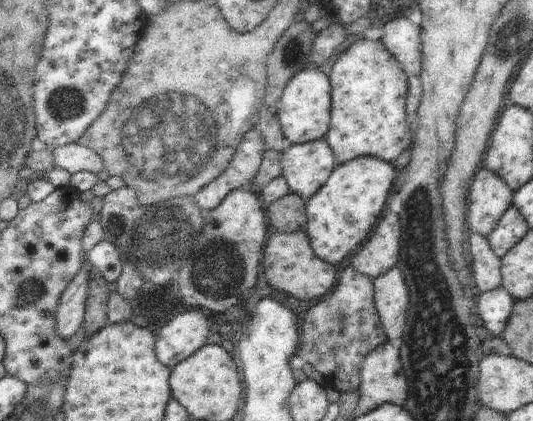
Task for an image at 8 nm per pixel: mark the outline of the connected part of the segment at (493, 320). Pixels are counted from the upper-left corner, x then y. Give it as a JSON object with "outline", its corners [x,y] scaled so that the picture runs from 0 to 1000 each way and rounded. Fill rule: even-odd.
{"outline":[[[942,679],[901,698],[899,751],[925,800],[942,796],[968,715]]]}

